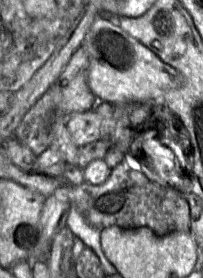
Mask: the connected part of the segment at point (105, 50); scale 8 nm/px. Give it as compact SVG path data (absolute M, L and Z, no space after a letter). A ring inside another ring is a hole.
M101 16L96 17L84 37L82 46L89 57L88 86L98 101L112 104L149 101L182 84L182 76L176 69L124 31L117 22Z

